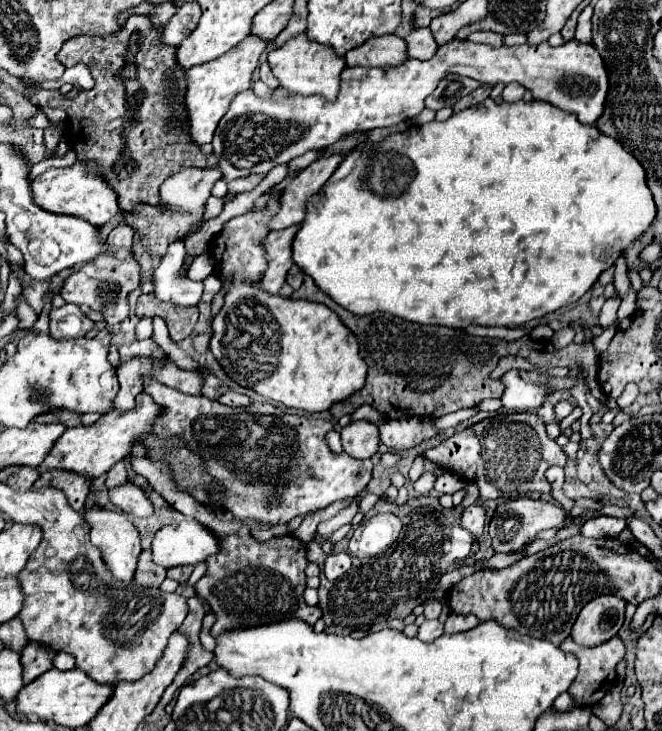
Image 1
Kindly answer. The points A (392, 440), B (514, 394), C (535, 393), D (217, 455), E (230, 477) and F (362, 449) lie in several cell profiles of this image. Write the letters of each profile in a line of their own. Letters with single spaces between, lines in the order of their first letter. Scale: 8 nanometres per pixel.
A
B C
D E
F

